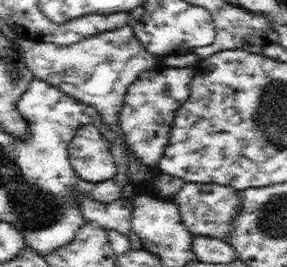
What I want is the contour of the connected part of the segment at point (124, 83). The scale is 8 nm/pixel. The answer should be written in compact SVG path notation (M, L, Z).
M130 24L91 38L83 38L77 44L59 46L49 42L35 43L19 39L17 42L22 53L23 62L34 74L34 78L56 86L61 92L76 98L79 102L89 104L97 109L101 120L117 134L119 140L125 141L125 135L119 124L120 112L129 85L147 69L158 64L153 56L133 34Z

